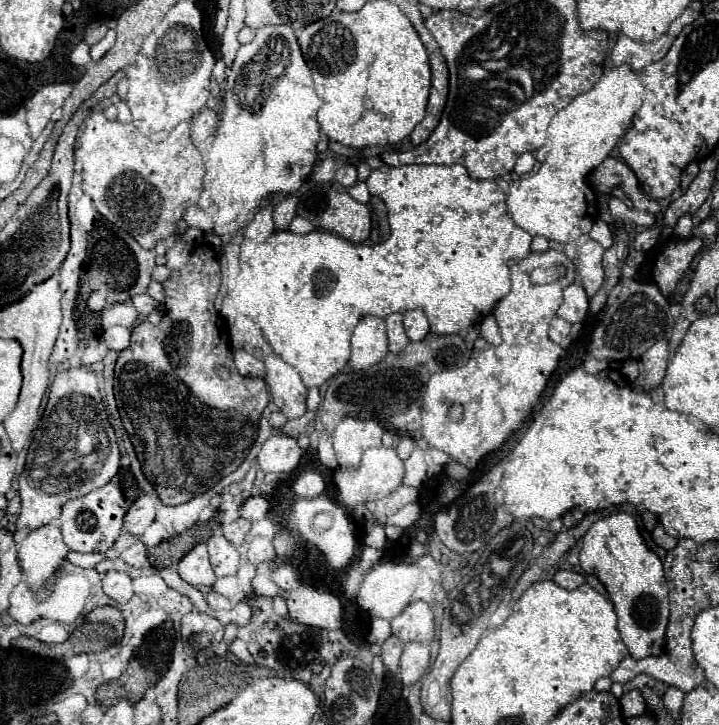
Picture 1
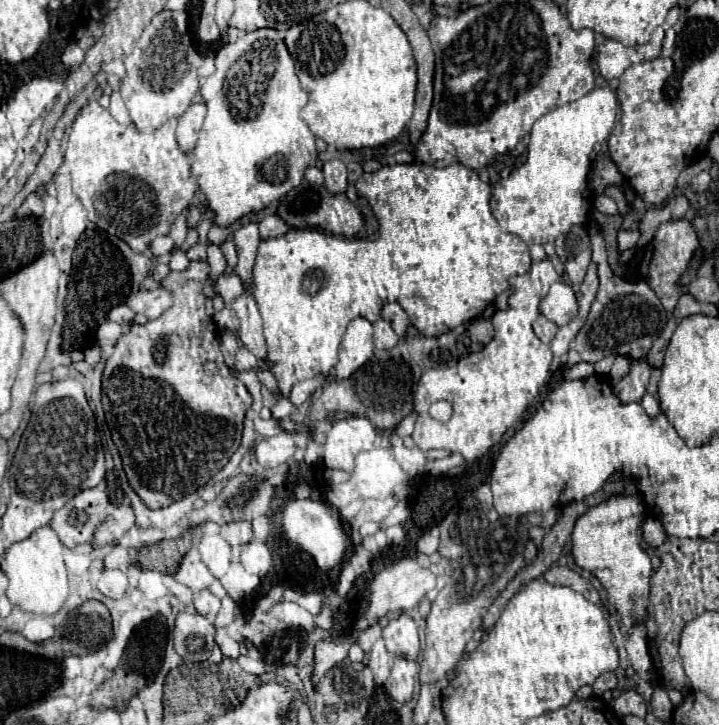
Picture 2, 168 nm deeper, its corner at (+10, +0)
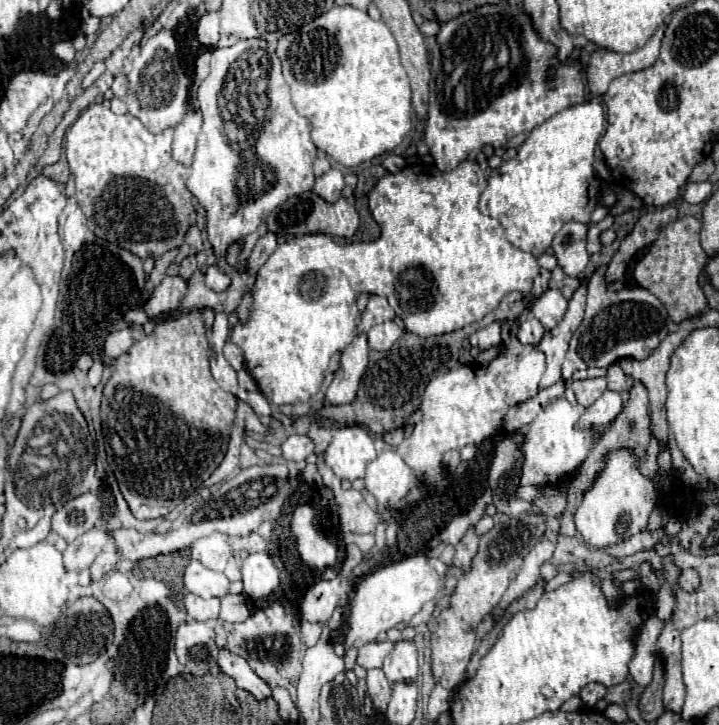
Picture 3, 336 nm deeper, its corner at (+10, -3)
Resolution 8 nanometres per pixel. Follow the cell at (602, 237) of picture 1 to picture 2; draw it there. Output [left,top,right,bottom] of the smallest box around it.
[567,231,667,367]

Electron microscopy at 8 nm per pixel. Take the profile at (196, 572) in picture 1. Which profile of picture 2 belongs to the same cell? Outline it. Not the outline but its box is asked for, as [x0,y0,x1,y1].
[175,547,215,591]

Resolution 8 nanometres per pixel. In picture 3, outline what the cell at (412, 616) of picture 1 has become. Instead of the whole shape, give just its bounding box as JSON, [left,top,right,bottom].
[383,640,417,682]

